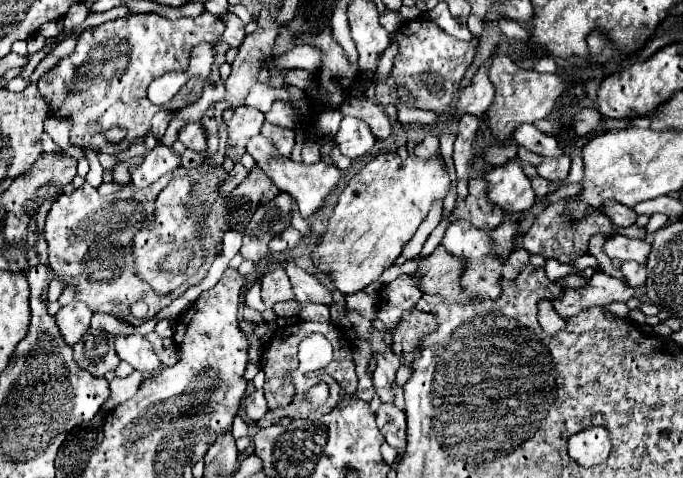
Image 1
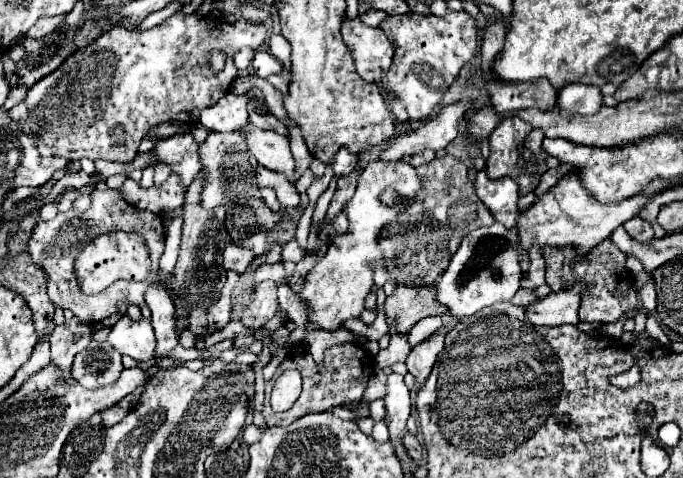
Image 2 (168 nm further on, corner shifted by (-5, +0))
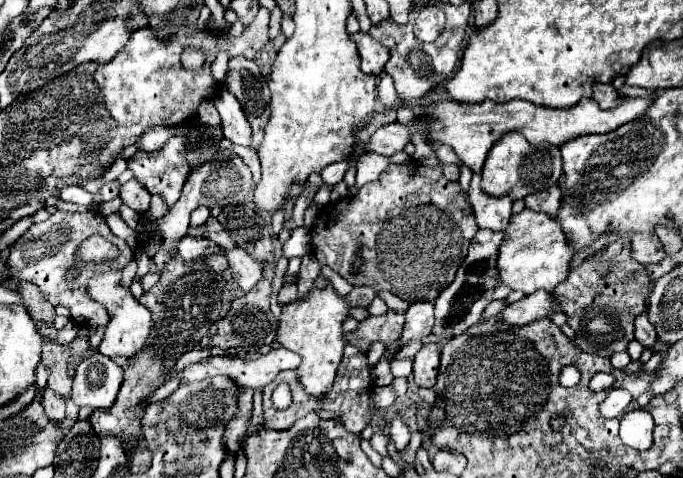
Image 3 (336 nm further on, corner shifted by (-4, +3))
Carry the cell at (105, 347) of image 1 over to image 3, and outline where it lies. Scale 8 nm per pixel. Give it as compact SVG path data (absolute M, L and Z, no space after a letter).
M93 352L85 358L75 372L73 402L91 410L107 410L113 406L115 396L123 382L123 370L107 356Z

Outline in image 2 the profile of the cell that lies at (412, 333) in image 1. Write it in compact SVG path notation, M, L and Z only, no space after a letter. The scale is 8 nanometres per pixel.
M436 331L428 339L418 343L416 347L412 347L412 351L406 359L406 365L408 365L408 371L418 379L420 385L428 379L432 365L436 363L438 353L442 351L442 345L444 345L444 333Z

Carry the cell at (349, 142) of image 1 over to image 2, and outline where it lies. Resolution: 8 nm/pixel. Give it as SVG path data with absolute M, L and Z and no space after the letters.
M340 147L340 151L334 155L332 161L334 161L334 173L336 175L348 175L358 165L358 153L352 153L346 147Z

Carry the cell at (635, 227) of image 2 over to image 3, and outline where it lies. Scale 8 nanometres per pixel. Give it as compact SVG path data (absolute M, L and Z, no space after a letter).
M637 234L637 236L633 236L631 254L643 266L659 264L665 258L663 244L659 242L659 238L655 234Z

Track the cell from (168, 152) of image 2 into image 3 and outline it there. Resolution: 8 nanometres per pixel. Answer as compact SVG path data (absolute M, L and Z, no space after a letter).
M173 136L157 152L137 152L127 164L133 178L143 184L149 194L159 194L169 206L179 200L181 188L189 176L189 166L185 160L185 140Z

